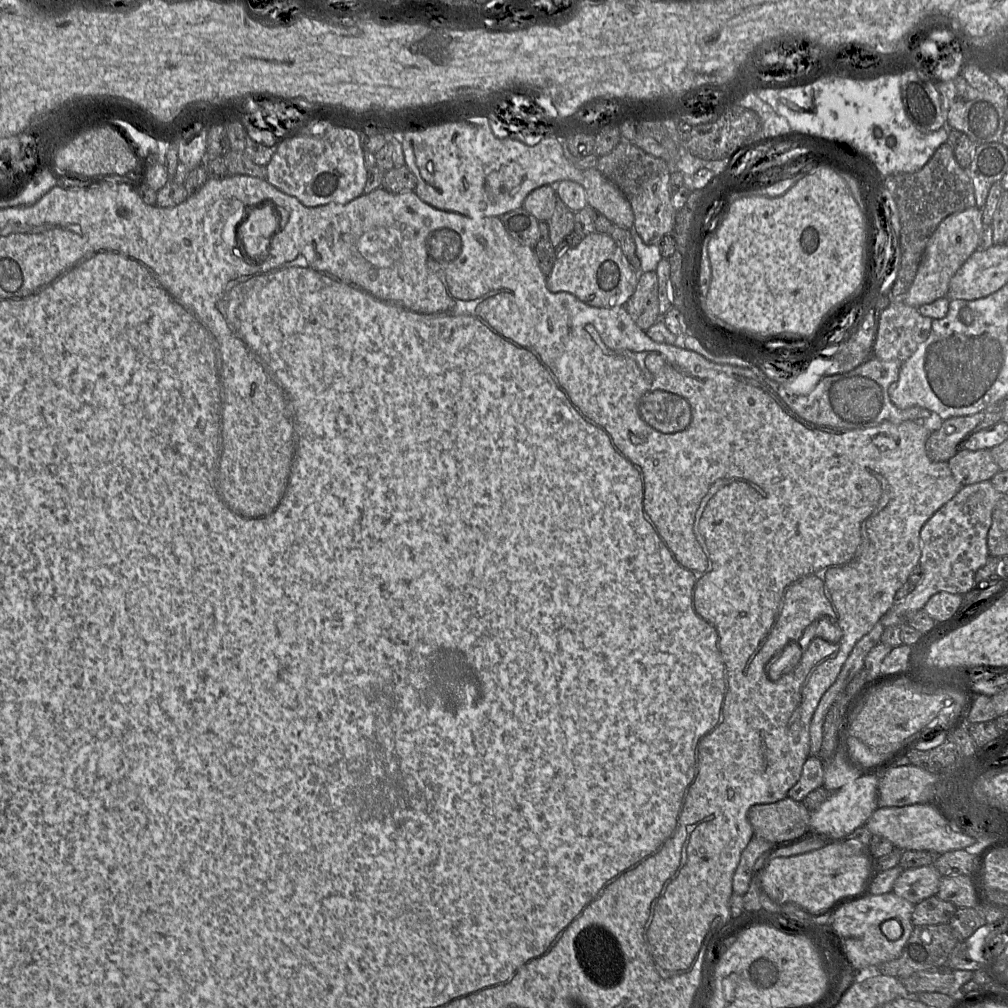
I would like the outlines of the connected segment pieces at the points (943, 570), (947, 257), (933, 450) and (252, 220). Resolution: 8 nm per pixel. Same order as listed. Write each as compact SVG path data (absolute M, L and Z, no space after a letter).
M983 481L962 489L942 506L920 531L922 581L902 601L894 602L888 613L909 617L922 610L935 594L947 592L965 595L974 589L976 572L988 561L987 537L993 511L1003 497L991 484Z
M972 207L947 216L930 237L915 279L901 299L907 305L919 308L947 296L951 278L979 248L982 232L982 209Z
M1001 404L973 415L952 417L942 422L938 430L932 431L926 441L925 450L934 462L948 462L963 447L963 442L972 433L1002 421Z
M272 206L250 210L246 218L236 225L236 233L246 241L246 253L255 259L262 258L270 239L277 229L277 213Z

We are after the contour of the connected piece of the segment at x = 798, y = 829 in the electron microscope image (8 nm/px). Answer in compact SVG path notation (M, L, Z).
M788 797L771 804L757 804L748 811L748 820L752 826L755 838L768 842L789 841L806 834L812 826L809 825L810 813L802 802Z

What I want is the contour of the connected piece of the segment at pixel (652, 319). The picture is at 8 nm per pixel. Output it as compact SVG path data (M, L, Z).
M655 271L639 274L636 289L625 308L634 323L643 331L660 319L658 278Z

